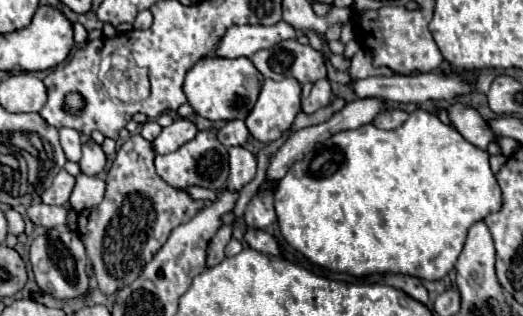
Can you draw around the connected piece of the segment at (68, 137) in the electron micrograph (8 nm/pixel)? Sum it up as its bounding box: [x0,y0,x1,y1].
[60,129,80,161]

